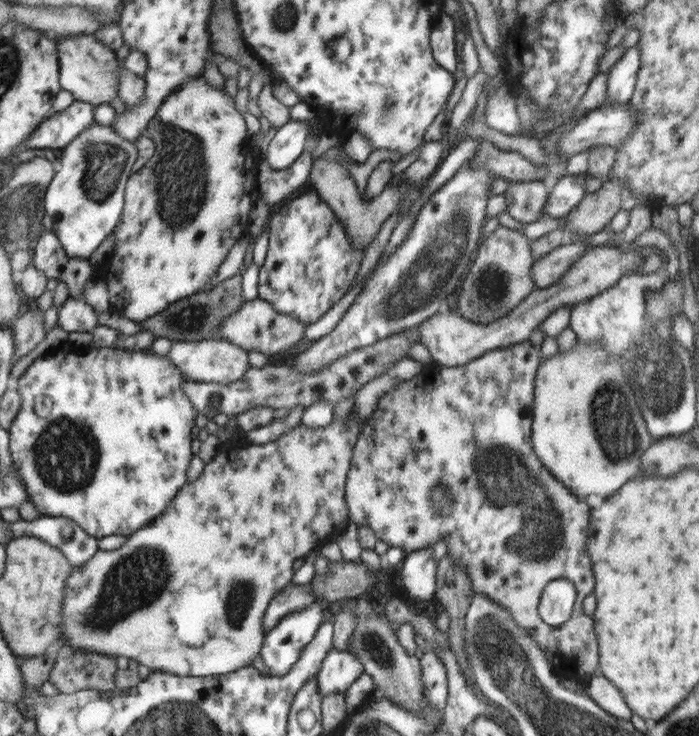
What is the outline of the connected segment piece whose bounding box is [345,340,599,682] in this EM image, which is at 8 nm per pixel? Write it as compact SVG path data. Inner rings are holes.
M528 340L521 343L510 344L499 347L481 354L469 362L454 367L444 367L435 362L425 364L422 370L407 380L398 382L391 389L382 393L376 400L374 412L364 420L360 433L356 437L350 460L350 471L348 472L348 484L345 486L345 502L348 503L349 520L356 525L368 526L378 541L385 542L389 547L403 549L407 554L413 550L433 546L438 541L445 541L447 544L447 555L451 561L465 569L469 581L471 581L471 592L481 593L485 597L495 601L497 605L510 611L513 620L517 621L519 627L525 629L525 633L533 638L533 641L547 651L551 659L553 671L561 673L560 680L571 682L587 682L590 678L599 674L598 658L599 647L597 636L593 632L592 617L583 613L581 601L593 590L593 576L591 576L591 562L585 552L585 538L589 534L589 506L586 502L577 498L569 487L561 486L557 480L549 476L541 460L537 458L535 449L529 444L529 424L532 420L531 400L535 400L535 370L539 367L539 350L532 346ZM555 579L568 580L575 589L575 600L570 618L563 624L549 626L539 618L537 603L543 587Z

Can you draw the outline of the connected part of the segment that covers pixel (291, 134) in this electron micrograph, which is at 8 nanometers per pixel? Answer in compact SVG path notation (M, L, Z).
M305 121L286 122L276 129L267 146L263 146L264 159L273 169L287 168L303 152L303 144L308 134L311 133Z

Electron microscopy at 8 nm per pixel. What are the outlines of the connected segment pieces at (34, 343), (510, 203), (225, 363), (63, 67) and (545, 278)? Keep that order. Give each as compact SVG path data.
M38 305L27 310L21 318L18 318L15 324L17 352L13 357L13 365L27 356L31 350L35 350L45 340L46 334L46 328L43 326L43 311Z
M542 181L511 183L502 193L505 196L504 212L521 223L533 222L542 217L547 193Z
M205 338L200 341L185 341L172 343L167 350L169 362L181 370L189 380L195 382L210 382L226 385L235 382L248 372L247 354L233 342Z
M95 34L57 36L57 56L60 59L60 83L77 101L97 105L117 97L117 76L115 76L115 58L109 47L101 43Z
M564 241L555 247L550 253L541 258L535 258L531 268L531 275L538 289L547 288L549 285L559 281L561 275L569 269L571 263L579 259L589 246L584 242Z

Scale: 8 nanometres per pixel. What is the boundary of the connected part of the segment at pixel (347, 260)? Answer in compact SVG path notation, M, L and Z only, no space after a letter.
M315 192L299 194L293 200L285 199L272 209L267 220L268 243L264 261L258 268L257 298L268 302L275 312L289 314L301 324L311 325L347 293L359 270L363 251L351 245L343 223Z

